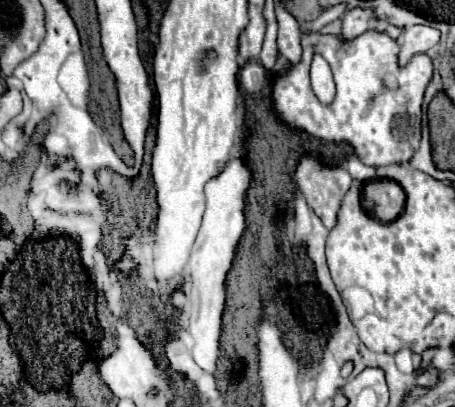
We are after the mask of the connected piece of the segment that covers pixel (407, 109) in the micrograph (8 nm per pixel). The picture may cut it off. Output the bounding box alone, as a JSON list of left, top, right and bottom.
[272,26,434,164]

